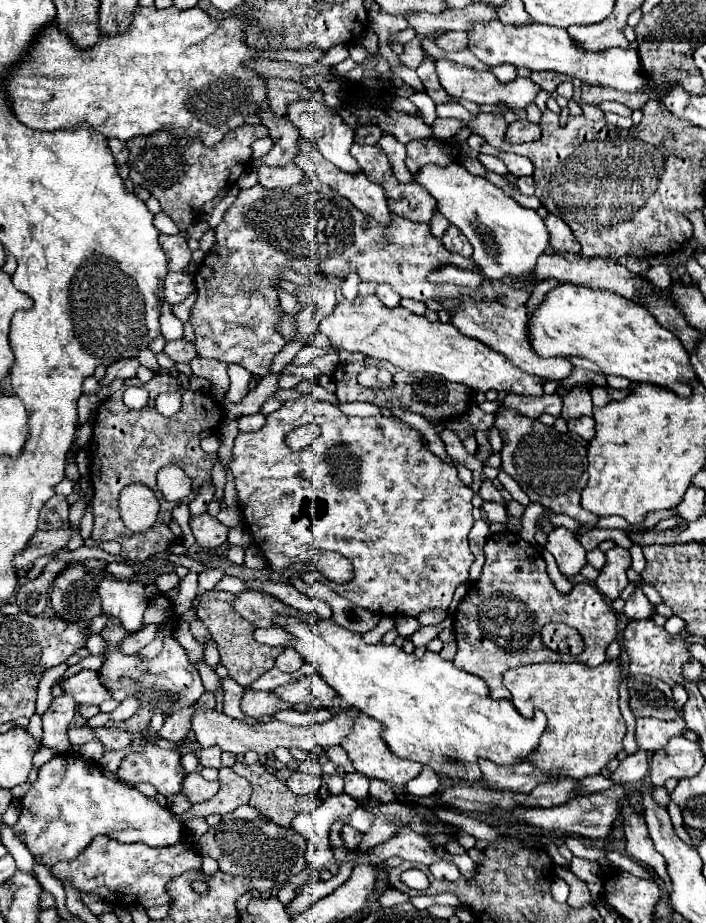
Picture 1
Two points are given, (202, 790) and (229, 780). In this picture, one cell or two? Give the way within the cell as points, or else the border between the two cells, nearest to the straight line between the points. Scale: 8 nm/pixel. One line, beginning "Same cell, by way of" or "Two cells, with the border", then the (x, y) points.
Two cells, with the border (191, 805), (211, 800), (216, 795), (216, 792), (218, 792), (219, 790), (219, 781)

